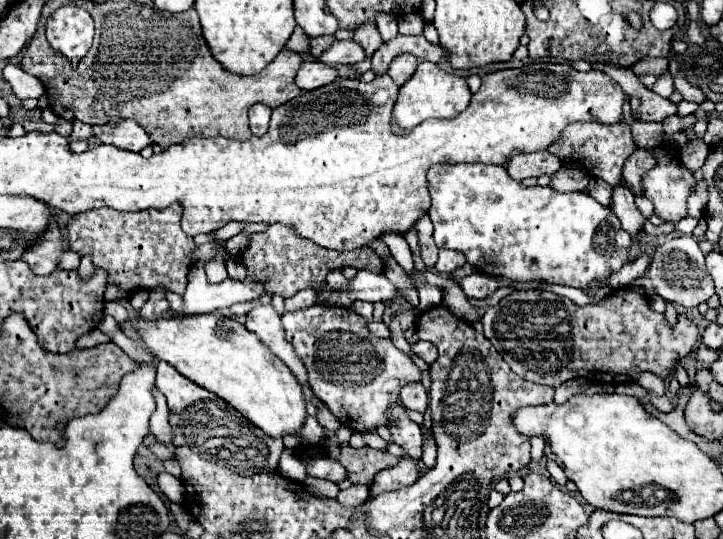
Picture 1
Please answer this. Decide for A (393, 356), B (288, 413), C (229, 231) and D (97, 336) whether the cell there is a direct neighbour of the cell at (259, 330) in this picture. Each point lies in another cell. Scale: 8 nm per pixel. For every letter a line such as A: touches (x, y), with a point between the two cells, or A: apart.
A: touches (294, 352)
B: touches (272, 353)
C: apart
D: apart

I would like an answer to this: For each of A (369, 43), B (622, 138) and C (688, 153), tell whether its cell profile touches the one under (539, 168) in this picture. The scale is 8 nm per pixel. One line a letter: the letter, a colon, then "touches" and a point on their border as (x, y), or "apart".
A: apart
B: touches (555, 156)
C: apart

